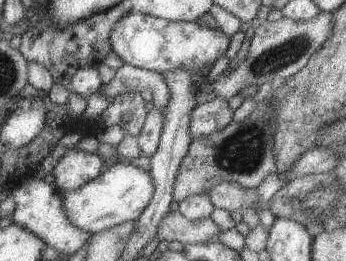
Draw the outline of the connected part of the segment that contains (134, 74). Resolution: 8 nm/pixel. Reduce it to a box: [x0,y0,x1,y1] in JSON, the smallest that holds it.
[100,64,169,109]

